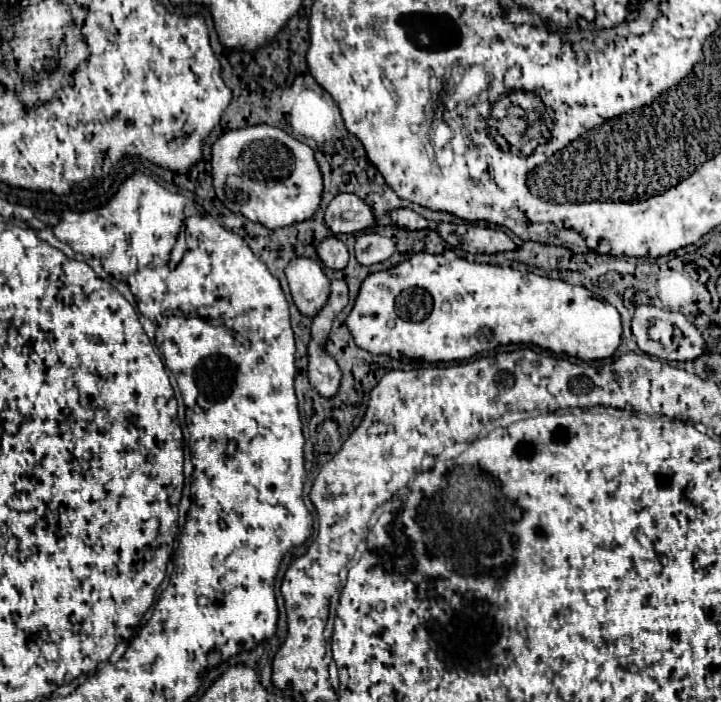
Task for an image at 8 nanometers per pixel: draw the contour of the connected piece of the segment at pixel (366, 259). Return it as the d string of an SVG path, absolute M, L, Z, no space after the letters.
M367 232L361 234L355 242L355 256L359 264L377 264L377 262L385 262L391 254L395 252L395 244L393 240L379 236L375 232Z

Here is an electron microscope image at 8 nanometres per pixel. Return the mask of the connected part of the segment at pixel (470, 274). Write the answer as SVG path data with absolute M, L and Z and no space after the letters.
M415 254L391 270L369 274L351 314L347 328L359 348L373 354L401 356L437 364L453 360L469 360L471 356L493 350L505 344L537 344L557 354L577 356L579 360L605 360L611 358L621 344L621 316L615 306L598 300L583 286L571 286L563 280L551 280L537 274L523 274L507 266L489 266L469 262L465 258L447 260L443 254Z

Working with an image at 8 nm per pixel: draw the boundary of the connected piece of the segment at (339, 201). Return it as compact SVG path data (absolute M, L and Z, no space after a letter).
M341 192L331 200L325 212L325 222L333 234L363 232L377 226L371 206L367 206L359 196L353 196L349 192Z

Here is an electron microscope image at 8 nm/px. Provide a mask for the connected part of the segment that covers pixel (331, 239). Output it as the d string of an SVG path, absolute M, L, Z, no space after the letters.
M329 234L325 240L317 246L317 256L323 262L323 266L333 270L343 270L349 262L348 248L333 234Z

